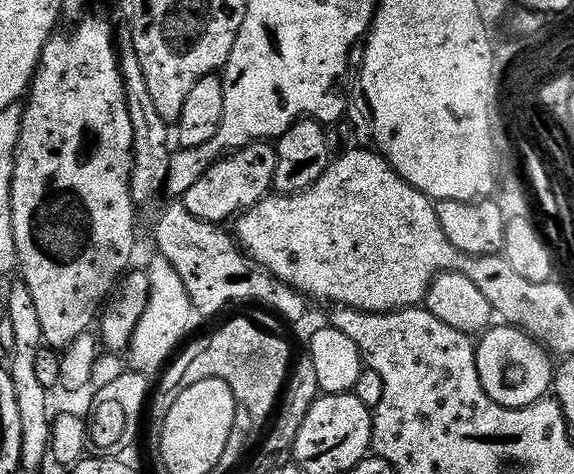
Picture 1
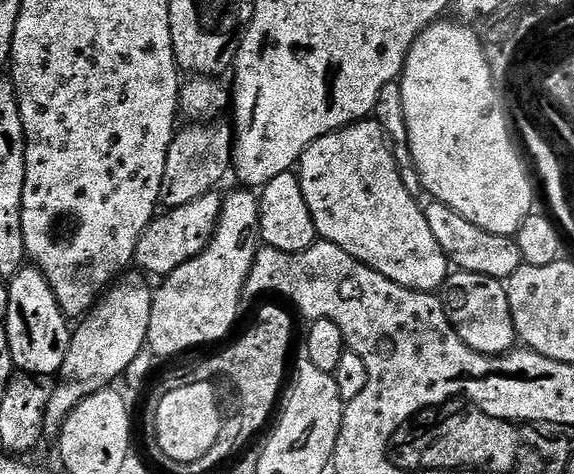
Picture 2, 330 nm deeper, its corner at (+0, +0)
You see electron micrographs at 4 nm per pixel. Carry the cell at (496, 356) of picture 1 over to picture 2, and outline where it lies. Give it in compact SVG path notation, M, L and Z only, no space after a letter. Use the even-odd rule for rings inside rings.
M456 270L444 281L438 295L450 326L454 326L458 338L462 338L462 342L466 342L466 346L470 350L480 356L499 358L517 347L518 337L516 335L516 327L512 321L512 315L510 314L510 302L508 301L508 290L505 281L495 280L482 274Z

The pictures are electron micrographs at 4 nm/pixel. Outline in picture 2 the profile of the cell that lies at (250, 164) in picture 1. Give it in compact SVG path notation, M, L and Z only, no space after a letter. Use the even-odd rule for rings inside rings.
M219 191L207 192L202 198L178 206L157 215L146 226L142 238L136 247L135 263L141 264L155 278L168 276L178 266L190 262L195 256L201 256L212 241L216 223L220 220L222 196Z

